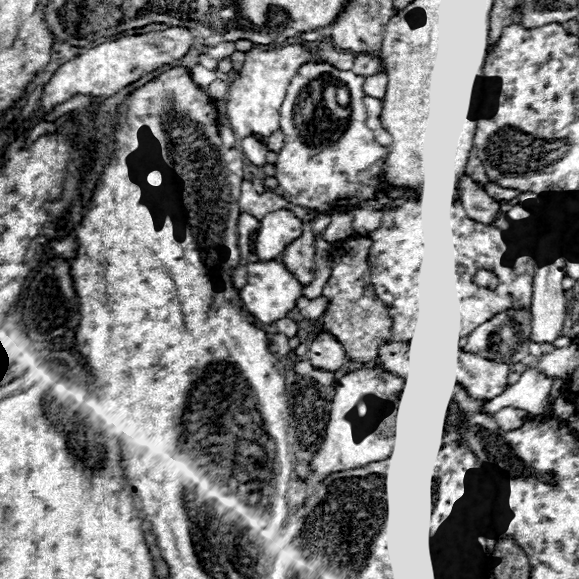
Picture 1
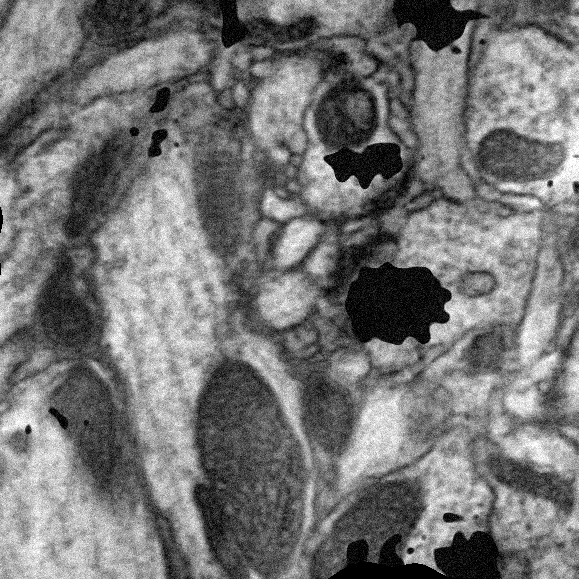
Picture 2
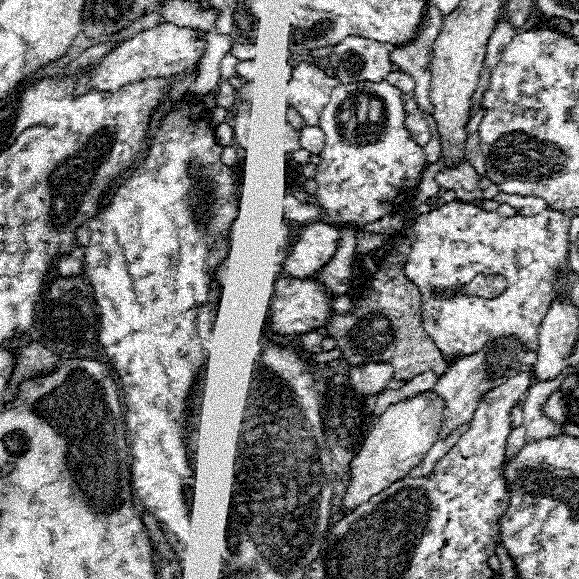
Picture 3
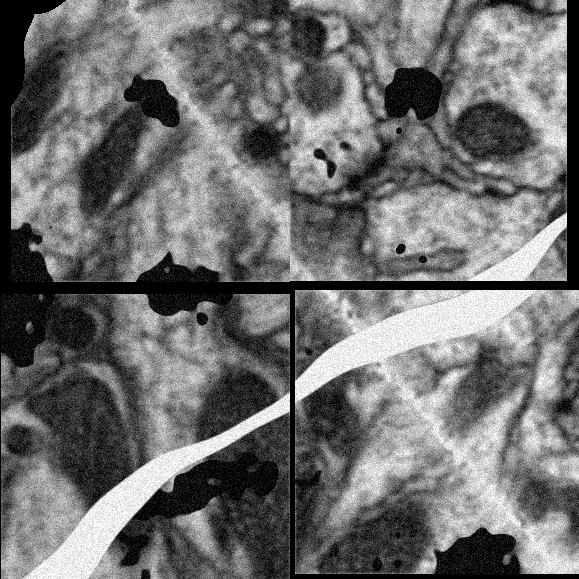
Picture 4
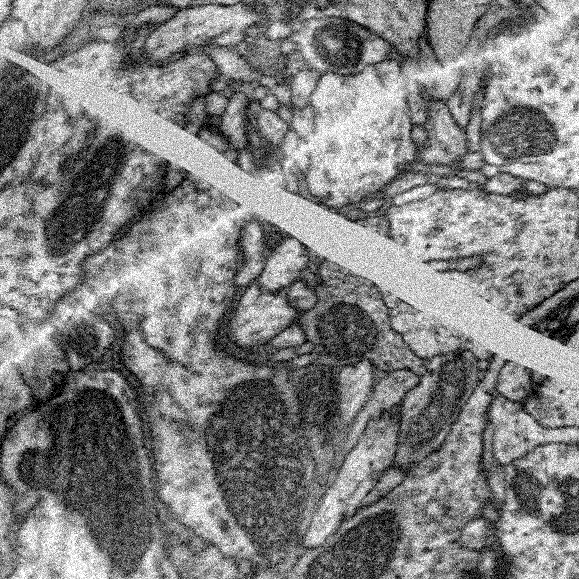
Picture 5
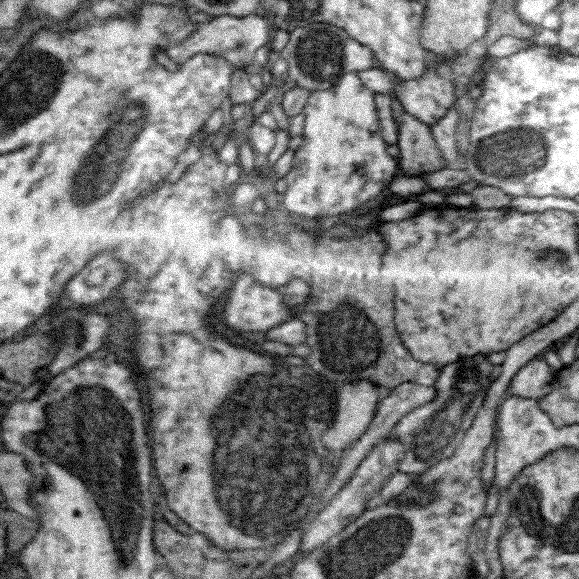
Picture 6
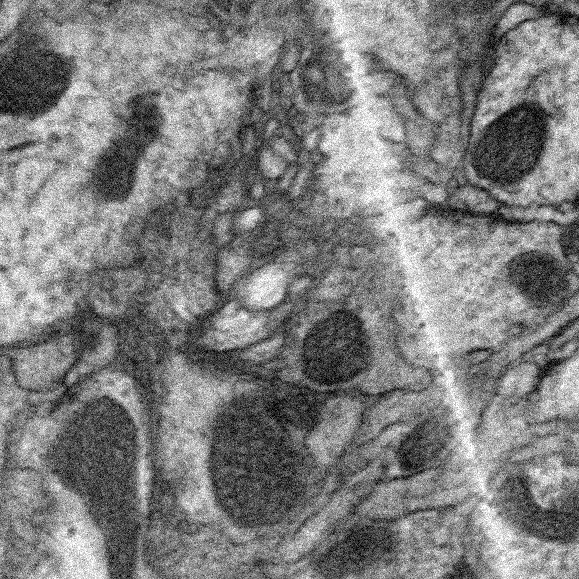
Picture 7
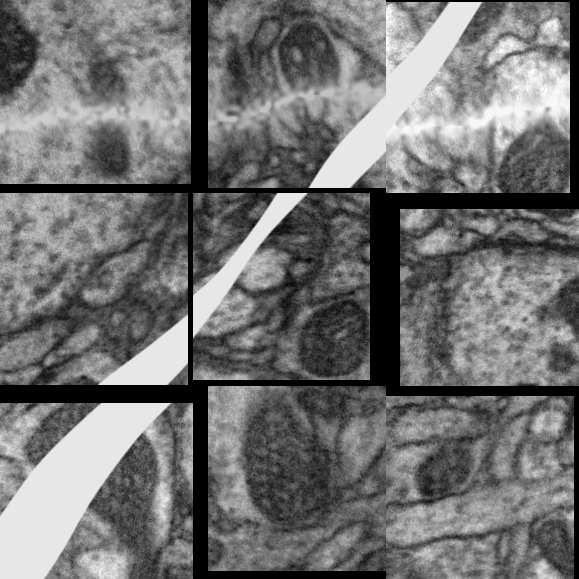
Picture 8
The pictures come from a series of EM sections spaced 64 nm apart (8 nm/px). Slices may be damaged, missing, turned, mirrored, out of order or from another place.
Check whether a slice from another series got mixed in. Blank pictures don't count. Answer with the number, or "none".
none

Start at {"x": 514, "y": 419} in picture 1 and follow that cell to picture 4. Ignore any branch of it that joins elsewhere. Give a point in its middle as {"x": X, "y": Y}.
{"x": 513, "y": 451}

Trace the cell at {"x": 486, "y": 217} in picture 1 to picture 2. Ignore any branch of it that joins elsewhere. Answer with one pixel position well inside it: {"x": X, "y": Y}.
{"x": 457, "y": 186}

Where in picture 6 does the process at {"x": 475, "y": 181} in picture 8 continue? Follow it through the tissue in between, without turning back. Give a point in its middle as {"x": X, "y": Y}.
{"x": 446, "y": 131}

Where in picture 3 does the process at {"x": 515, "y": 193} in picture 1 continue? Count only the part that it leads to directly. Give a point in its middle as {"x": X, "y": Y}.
{"x": 490, "y": 190}

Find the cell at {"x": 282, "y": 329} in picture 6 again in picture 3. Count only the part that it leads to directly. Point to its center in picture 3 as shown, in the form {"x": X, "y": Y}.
{"x": 313, "y": 342}

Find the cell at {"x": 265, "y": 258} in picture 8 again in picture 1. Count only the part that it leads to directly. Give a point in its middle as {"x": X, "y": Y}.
{"x": 278, "y": 229}

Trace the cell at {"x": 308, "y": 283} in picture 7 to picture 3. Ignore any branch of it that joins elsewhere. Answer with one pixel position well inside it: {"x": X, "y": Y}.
{"x": 389, "y": 326}

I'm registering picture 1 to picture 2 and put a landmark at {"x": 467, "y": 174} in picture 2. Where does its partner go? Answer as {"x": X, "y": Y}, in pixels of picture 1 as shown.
{"x": 472, "y": 170}

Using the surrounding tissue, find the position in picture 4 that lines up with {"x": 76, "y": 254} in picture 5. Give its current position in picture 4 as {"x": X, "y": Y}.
{"x": 111, "y": 204}

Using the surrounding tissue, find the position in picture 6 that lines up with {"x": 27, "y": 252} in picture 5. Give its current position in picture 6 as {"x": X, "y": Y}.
{"x": 43, "y": 210}

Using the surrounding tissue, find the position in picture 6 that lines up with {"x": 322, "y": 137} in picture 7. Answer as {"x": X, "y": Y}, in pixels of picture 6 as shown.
{"x": 309, "y": 119}

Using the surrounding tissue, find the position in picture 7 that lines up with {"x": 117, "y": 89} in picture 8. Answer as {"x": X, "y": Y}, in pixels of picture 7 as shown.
{"x": 155, "y": 117}

